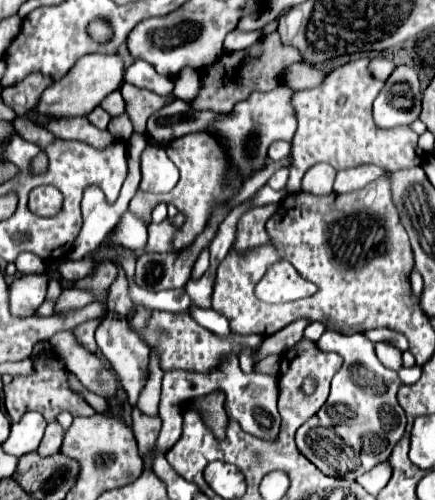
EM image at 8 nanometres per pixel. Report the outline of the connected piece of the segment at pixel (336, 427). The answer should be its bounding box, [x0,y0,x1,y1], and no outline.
[296,331,406,481]

